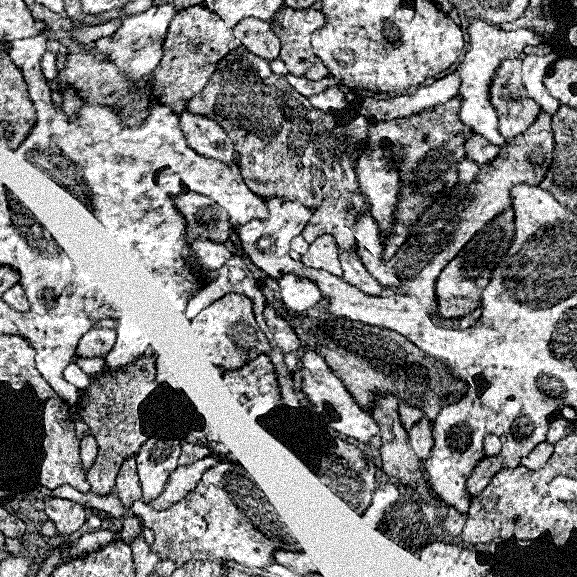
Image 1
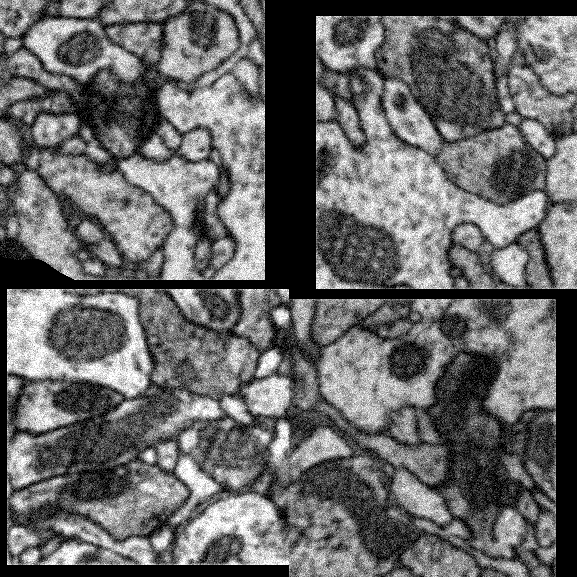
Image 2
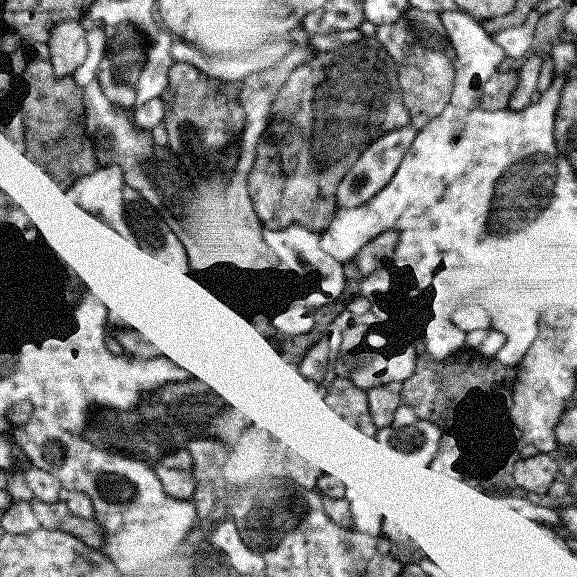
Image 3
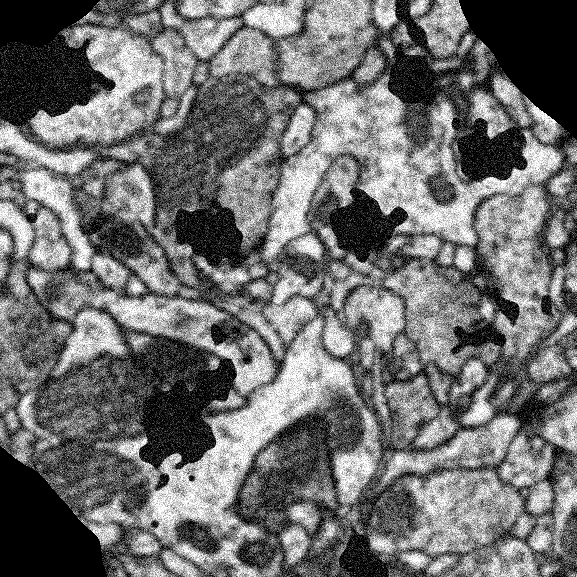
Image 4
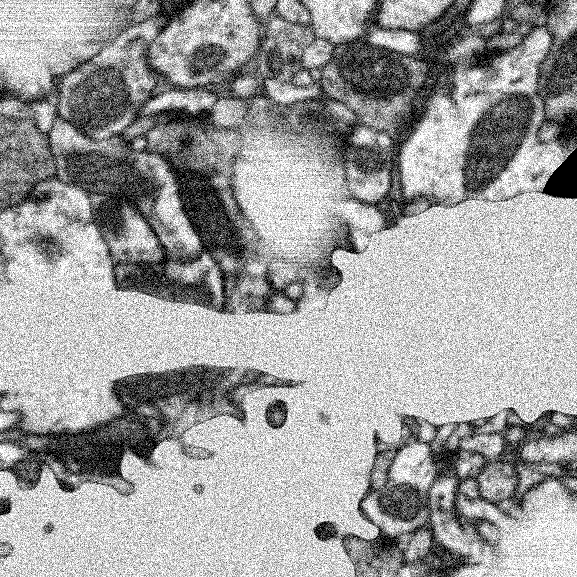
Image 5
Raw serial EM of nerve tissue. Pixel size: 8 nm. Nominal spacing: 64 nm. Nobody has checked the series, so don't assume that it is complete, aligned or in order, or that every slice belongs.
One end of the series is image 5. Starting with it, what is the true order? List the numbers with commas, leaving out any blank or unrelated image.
5, 2, 3, 1, 4

